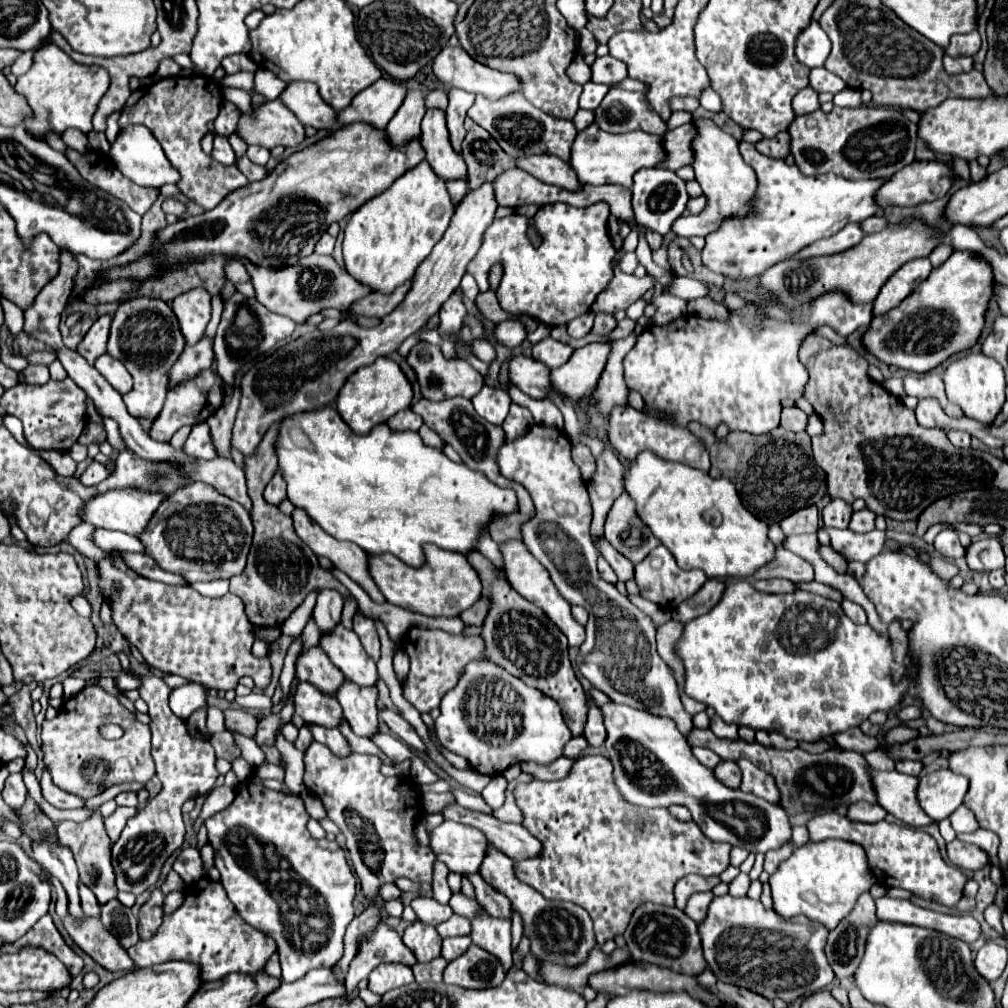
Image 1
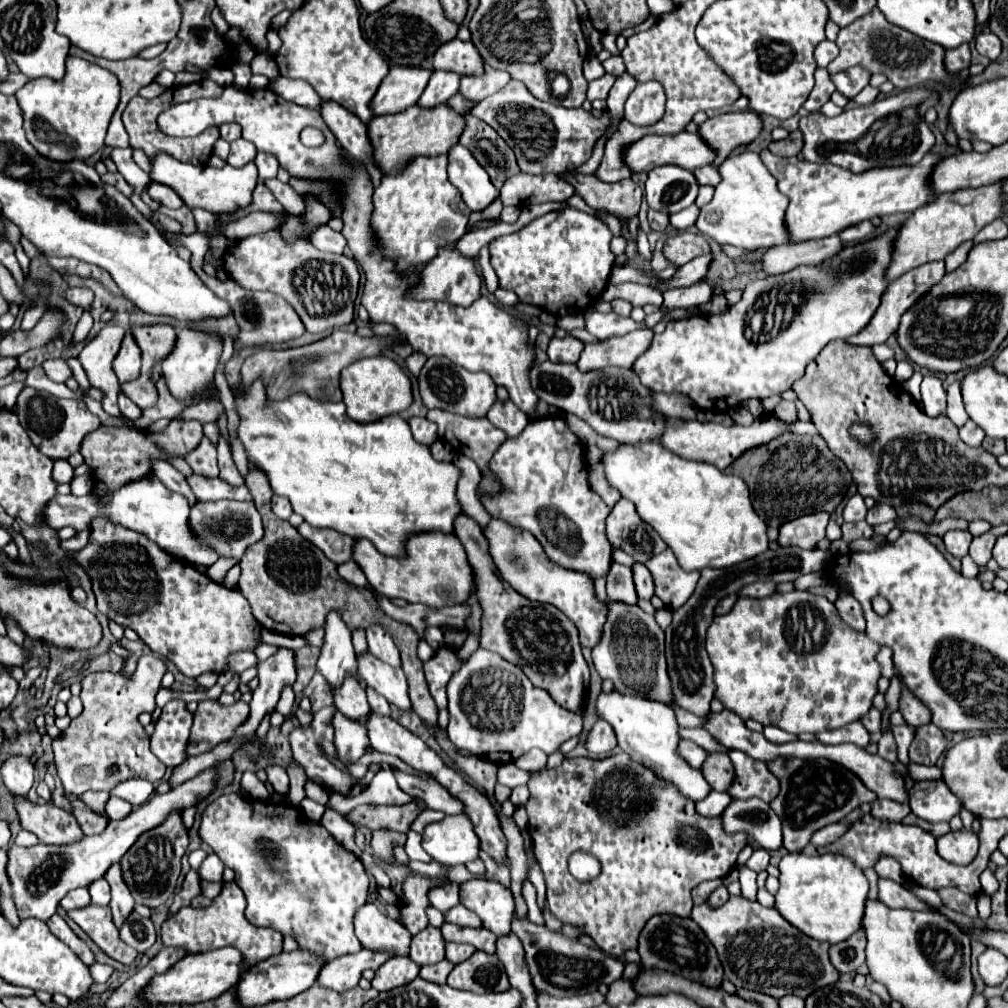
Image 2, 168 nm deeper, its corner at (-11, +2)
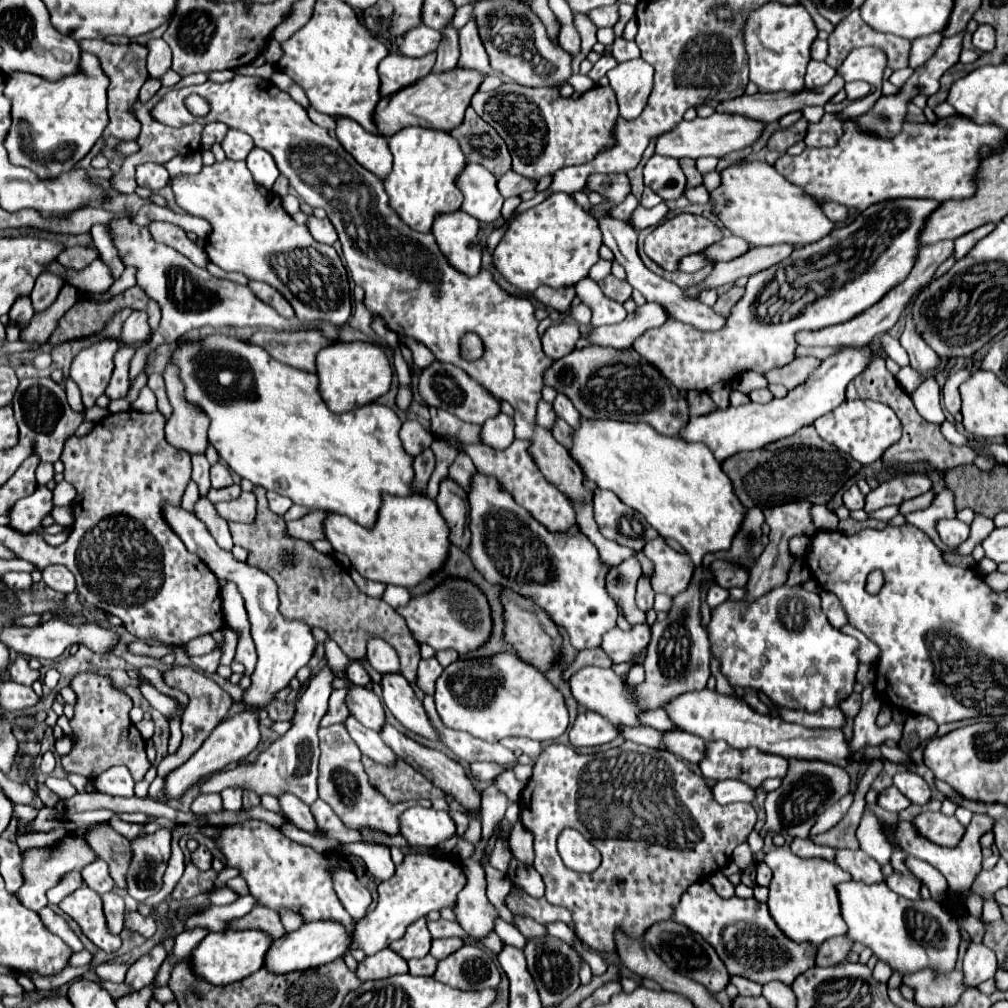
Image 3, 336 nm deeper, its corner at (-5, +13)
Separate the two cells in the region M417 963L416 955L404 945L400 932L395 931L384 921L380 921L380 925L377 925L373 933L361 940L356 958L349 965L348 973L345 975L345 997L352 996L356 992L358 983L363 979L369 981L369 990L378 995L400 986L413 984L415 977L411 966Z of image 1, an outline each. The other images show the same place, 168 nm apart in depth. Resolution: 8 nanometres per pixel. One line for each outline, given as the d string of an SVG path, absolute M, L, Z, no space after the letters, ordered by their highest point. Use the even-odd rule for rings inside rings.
M380 921L373 933L361 940L356 958L345 975L345 997L352 996L358 983L369 978L370 972L382 963L399 963L409 967L418 963L416 955L404 945L400 932L384 921Z
M382 963L370 972L368 988L375 994L383 995L400 986L413 984L415 977L411 967L399 963Z

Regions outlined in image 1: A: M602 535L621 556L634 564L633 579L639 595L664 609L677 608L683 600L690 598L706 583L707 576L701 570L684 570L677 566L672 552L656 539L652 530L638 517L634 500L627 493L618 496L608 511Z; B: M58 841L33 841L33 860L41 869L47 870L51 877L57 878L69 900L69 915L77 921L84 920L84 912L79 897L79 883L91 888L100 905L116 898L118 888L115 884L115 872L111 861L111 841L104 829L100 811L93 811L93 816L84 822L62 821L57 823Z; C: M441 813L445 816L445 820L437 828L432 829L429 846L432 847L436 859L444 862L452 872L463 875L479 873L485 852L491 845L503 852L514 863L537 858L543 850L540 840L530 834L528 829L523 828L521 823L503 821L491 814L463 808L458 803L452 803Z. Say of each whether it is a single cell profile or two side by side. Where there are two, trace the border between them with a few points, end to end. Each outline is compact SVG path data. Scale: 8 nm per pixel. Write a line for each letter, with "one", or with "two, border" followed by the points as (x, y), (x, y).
A: two, border (661, 543), (647, 554), (634, 565)
B: two, border (57, 842), (63, 844), (71, 851), (78, 872), (79, 882)
C: two, border (445, 820), (453, 819), (457, 822), (477, 827), (491, 844)

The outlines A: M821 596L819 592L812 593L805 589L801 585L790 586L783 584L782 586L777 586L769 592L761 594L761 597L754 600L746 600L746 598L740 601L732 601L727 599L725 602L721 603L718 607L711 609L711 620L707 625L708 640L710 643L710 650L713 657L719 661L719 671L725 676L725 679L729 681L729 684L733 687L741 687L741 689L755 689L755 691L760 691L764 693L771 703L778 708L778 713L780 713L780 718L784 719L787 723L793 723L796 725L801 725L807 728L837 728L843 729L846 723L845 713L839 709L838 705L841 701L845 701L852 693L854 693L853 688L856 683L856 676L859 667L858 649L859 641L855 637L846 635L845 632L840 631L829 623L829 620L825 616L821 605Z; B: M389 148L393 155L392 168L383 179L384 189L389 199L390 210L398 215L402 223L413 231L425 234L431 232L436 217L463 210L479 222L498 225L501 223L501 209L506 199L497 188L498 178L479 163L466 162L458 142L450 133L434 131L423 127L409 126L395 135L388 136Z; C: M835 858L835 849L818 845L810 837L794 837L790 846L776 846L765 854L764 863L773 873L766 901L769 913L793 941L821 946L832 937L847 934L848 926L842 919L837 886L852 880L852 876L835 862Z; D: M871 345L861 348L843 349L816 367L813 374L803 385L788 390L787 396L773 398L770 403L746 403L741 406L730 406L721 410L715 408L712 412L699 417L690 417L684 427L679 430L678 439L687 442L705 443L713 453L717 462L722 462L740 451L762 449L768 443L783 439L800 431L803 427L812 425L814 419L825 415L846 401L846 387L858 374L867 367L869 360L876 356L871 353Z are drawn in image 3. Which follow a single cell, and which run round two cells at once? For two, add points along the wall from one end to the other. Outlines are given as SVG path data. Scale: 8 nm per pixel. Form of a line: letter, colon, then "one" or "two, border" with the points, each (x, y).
A: two, border (837, 707), (824, 707), (816, 711), (778, 708)
B: two, border (465, 161), (453, 179), (454, 185), (461, 193), (460, 209)
C: two, border (790, 846), (790, 849), (799, 856), (820, 856), (834, 860)
D: one

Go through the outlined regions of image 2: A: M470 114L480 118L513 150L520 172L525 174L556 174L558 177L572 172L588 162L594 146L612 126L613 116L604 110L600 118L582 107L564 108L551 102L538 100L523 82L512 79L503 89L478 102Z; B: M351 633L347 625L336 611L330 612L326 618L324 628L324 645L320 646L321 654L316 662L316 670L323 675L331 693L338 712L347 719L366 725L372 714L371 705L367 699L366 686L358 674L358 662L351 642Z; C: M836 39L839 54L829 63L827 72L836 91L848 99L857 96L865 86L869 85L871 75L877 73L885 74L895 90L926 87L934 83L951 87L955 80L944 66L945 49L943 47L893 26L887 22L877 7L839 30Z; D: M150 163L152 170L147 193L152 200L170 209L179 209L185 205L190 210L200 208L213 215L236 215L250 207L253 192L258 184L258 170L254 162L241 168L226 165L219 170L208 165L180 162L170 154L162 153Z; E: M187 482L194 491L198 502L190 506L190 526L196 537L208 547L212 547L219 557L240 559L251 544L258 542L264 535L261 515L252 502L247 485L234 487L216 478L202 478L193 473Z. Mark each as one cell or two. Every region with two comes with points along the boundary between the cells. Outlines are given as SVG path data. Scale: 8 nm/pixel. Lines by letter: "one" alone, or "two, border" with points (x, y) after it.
A: one
B: two, border (363, 685), (354, 677), (348, 676), (340, 685), (331, 688)
C: two, border (871, 74), (862, 65), (855, 64), (843, 71), (830, 75)
D: two, border (150, 181), (159, 181), (168, 185), (184, 204)
E: two, border (198, 501), (215, 501), (223, 498), (251, 501)

